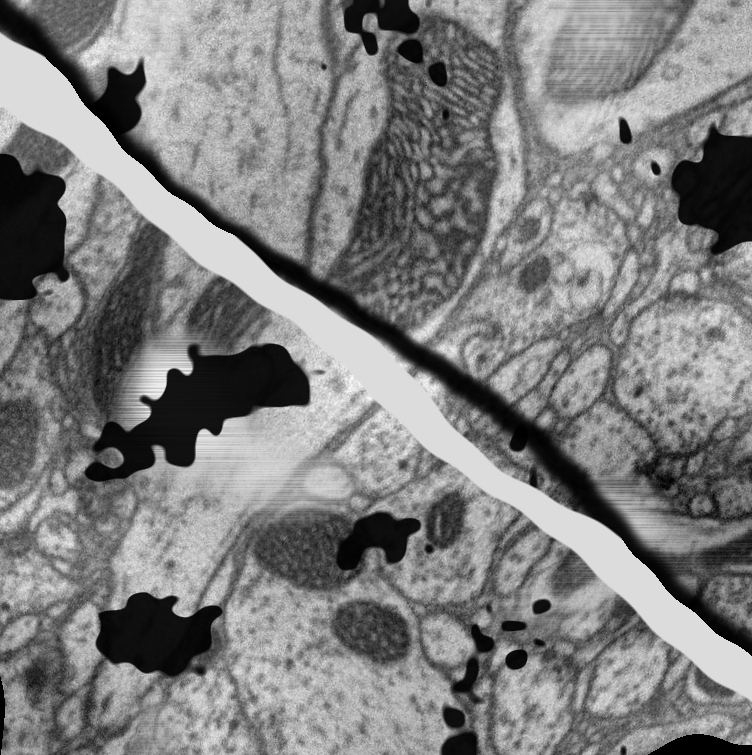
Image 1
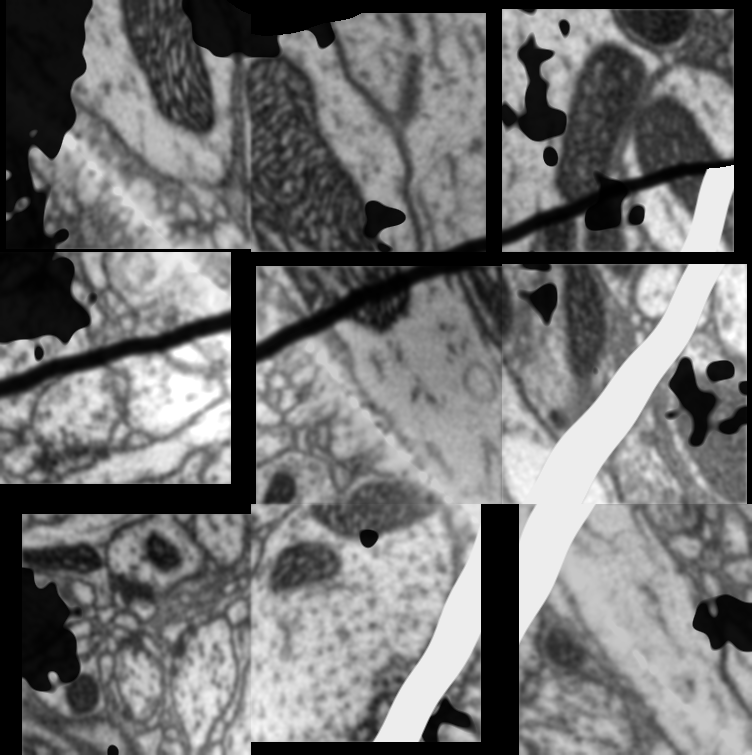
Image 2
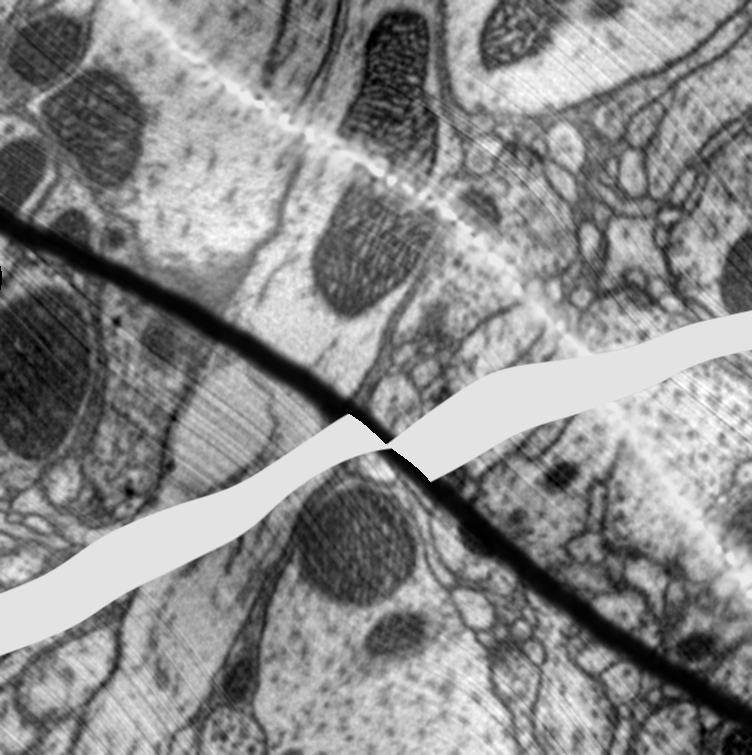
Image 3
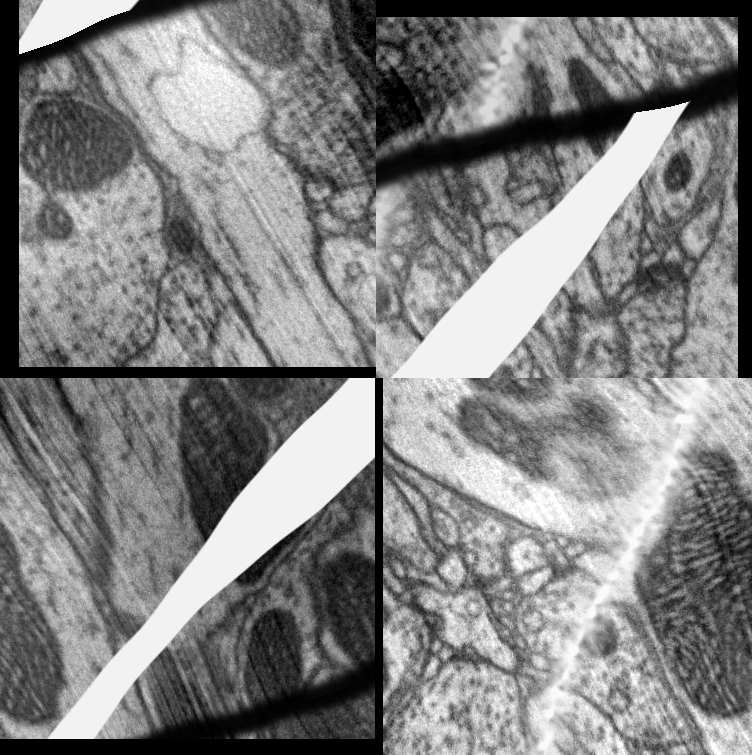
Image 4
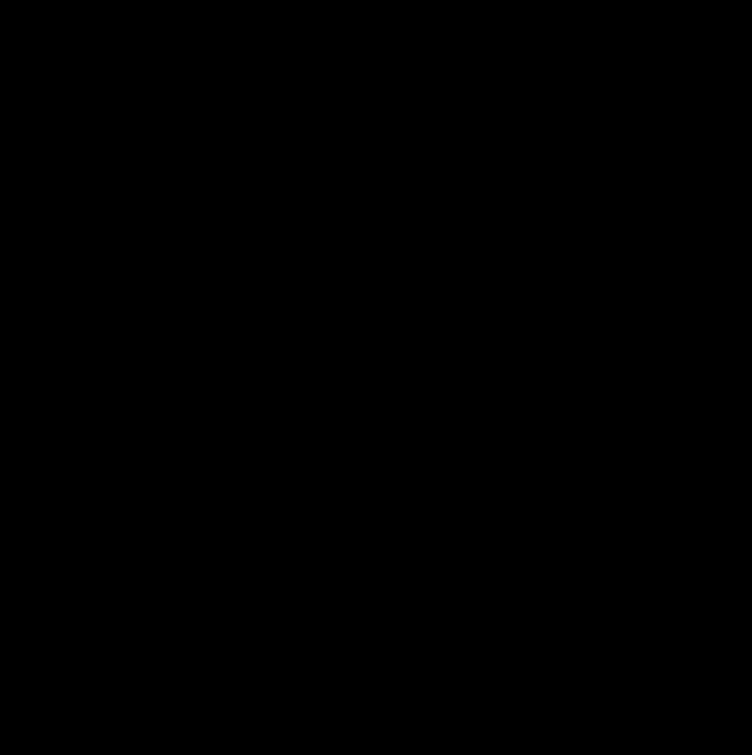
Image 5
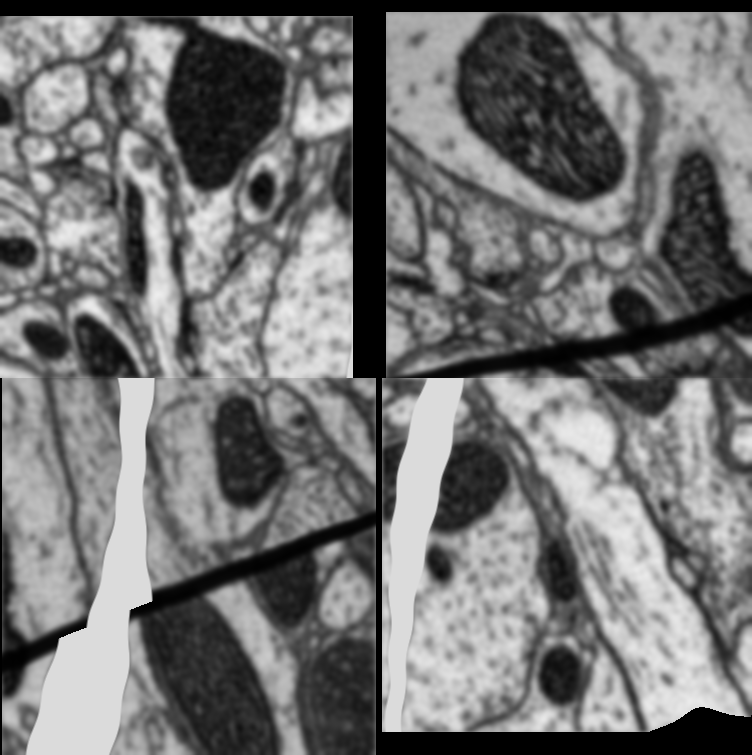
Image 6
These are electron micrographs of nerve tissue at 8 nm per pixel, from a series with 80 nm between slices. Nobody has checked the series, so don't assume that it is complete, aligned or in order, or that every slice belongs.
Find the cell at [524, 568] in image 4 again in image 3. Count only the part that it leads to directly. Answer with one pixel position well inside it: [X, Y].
[564, 147]

